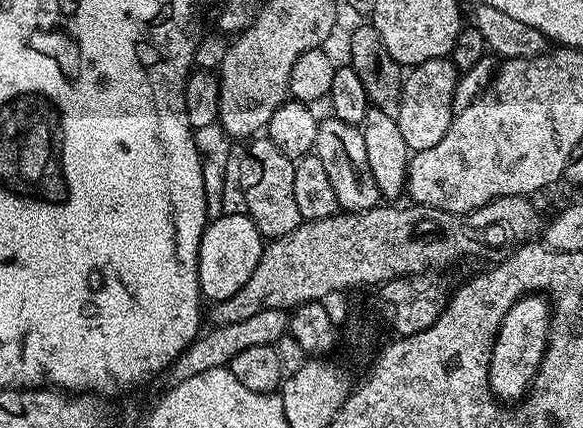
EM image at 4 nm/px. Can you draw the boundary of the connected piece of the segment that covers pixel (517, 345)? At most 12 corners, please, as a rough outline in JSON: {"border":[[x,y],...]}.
{"border":[[527,294],[489,357],[494,398],[528,395],[549,346],[551,303]]}

